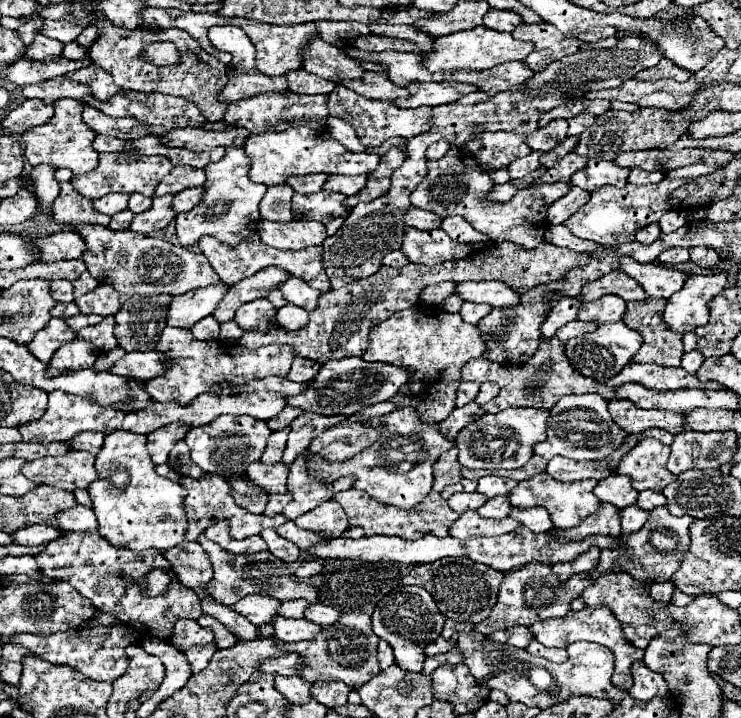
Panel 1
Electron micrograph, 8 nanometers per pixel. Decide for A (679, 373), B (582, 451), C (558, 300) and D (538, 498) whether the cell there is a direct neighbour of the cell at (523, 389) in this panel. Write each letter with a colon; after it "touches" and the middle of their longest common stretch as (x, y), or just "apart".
A: touches (609, 385)
B: touches (578, 394)
C: touches (548, 340)
D: apart

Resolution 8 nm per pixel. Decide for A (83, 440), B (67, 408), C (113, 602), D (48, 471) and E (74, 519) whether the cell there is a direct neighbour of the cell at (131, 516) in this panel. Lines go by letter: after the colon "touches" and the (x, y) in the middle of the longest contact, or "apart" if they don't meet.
A: touches (102, 446)
B: touches (111, 431)
C: touches (128, 547)
D: touches (96, 473)
E: touches (96, 519)

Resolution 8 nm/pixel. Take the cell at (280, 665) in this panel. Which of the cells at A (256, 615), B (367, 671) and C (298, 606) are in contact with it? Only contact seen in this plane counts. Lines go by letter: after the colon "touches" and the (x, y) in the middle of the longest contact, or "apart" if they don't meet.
A: apart
B: touches (300, 655)
C: apart

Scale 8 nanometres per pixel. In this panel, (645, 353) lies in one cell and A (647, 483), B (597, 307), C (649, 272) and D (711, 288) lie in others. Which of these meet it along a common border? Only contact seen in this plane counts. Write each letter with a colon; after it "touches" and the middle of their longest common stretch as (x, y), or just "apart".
A: apart
B: touches (623, 312)
C: touches (657, 297)
D: touches (666, 322)

